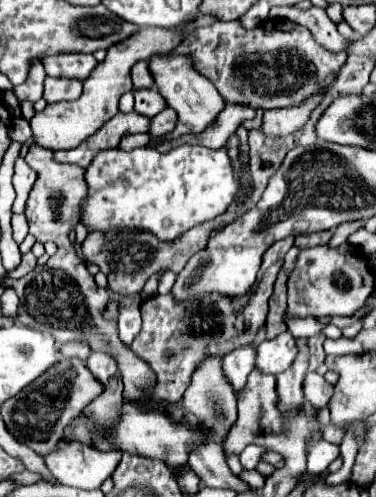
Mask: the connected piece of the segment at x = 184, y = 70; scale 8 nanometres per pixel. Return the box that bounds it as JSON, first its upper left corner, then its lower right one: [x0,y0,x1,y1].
[149,55,225,137]

